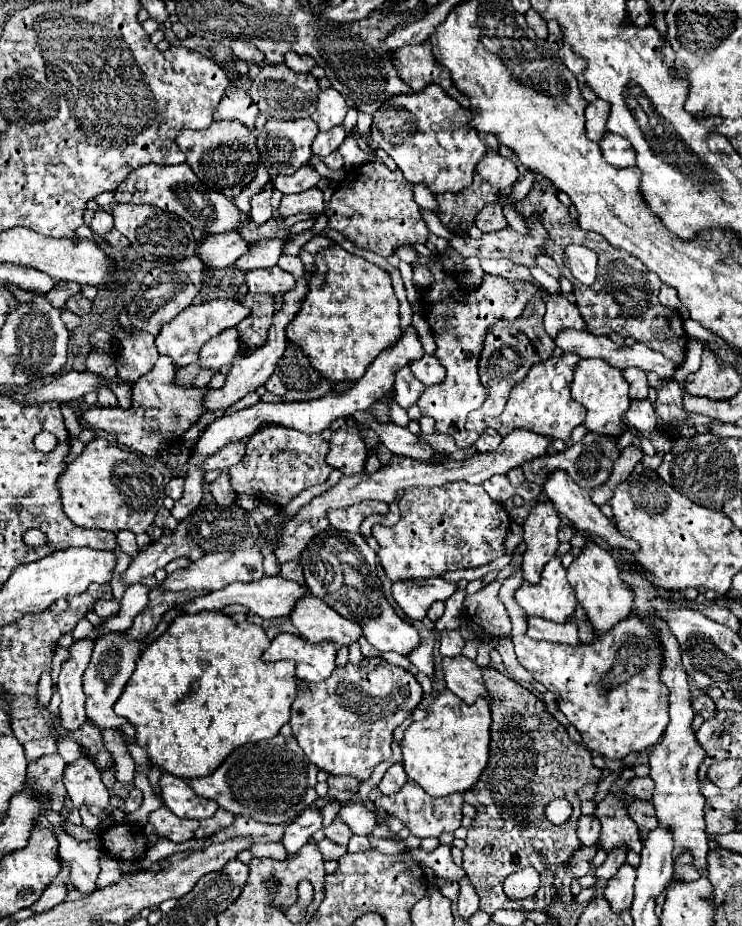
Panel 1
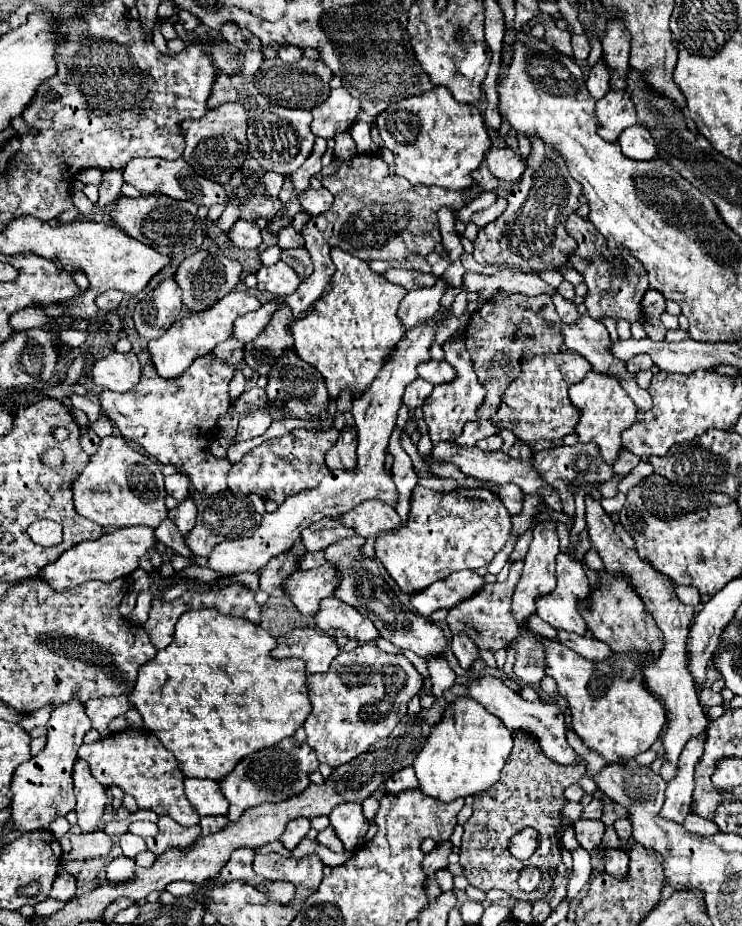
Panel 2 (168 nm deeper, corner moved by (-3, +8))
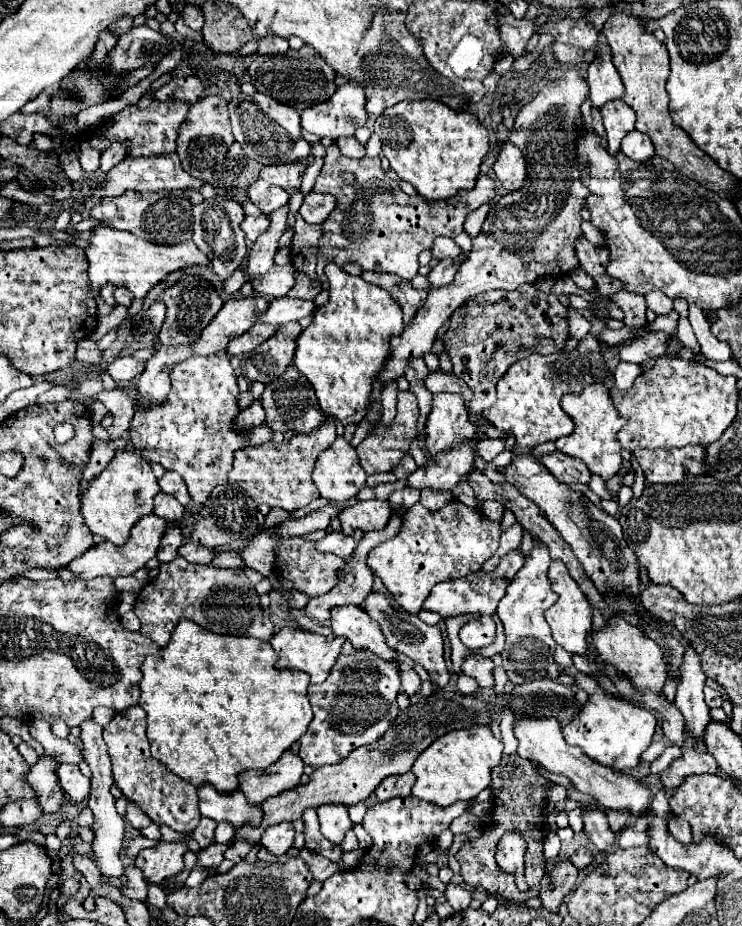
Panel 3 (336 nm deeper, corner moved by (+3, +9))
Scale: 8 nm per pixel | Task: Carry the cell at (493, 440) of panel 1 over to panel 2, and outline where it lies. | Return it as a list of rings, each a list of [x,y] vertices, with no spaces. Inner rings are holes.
[[[492,435],[492,437],[488,437],[488,439],[482,439],[482,441],[478,441],[476,445],[480,447],[480,449],[486,449],[486,451],[498,451],[498,449],[502,449],[502,437],[500,435]]]

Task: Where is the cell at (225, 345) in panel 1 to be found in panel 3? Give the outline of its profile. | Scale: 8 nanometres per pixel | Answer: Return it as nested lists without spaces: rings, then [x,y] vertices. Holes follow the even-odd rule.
[[[274,298],[268,308],[260,314],[260,322],[266,324],[286,324],[292,320],[302,320],[310,316],[314,310],[314,302],[308,300],[294,300],[294,298]]]

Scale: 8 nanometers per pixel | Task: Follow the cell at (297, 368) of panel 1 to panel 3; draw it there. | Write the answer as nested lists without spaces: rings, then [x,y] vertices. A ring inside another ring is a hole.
[[[294,364],[290,368],[286,368],[286,372],[282,376],[278,376],[270,384],[266,384],[266,390],[264,390],[260,402],[266,410],[266,424],[278,432],[286,432],[286,430],[312,432],[326,422],[326,416],[318,406],[312,384],[306,380],[304,374],[298,372],[298,368]]]

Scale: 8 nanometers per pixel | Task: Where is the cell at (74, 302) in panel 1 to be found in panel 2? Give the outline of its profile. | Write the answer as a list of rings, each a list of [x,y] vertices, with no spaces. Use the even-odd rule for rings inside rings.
[[[106,291],[106,293],[102,293],[102,295],[96,299],[96,303],[98,303],[100,311],[104,313],[104,311],[108,311],[108,309],[118,309],[120,303],[122,303],[122,299],[124,299],[124,293],[120,293],[120,291]]]

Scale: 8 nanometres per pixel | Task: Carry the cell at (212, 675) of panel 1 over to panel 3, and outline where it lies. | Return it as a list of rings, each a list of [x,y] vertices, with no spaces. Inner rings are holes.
[[[180,620],[176,624],[176,630],[172,630],[172,638],[168,642],[168,646],[164,646],[160,650],[158,656],[152,656],[146,660],[146,664],[142,666],[142,680],[140,680],[140,706],[146,710],[148,714],[148,740],[152,744],[152,756],[156,760],[160,760],[162,764],[166,764],[174,774],[178,774],[180,778],[188,780],[194,786],[200,786],[204,782],[210,782],[218,792],[232,792],[236,790],[236,776],[242,770],[264,770],[270,764],[274,764],[280,758],[280,752],[288,750],[296,740],[300,740],[300,736],[306,732],[308,724],[312,722],[312,708],[306,696],[306,688],[308,688],[308,674],[300,672],[300,670],[292,670],[292,668],[276,668],[276,652],[272,650],[272,646],[264,640],[256,640],[256,638],[248,638],[248,636],[230,636],[230,634],[214,634],[206,628],[202,628],[200,624],[194,624],[192,620]]]

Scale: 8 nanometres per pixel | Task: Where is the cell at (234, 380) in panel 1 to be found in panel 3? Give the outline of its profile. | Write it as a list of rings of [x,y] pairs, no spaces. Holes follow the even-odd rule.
[[[336,144],[326,148],[324,166],[312,188],[314,192],[328,192],[336,198],[336,208],[322,222],[322,238],[318,246],[316,276],[326,286],[324,266],[336,262],[338,266],[360,264],[364,270],[380,270],[404,280],[418,274],[418,254],[432,248],[434,238],[456,238],[464,230],[466,216],[478,206],[494,198],[494,182],[488,176],[478,176],[472,190],[460,190],[448,200],[426,200],[418,194],[408,196],[396,182],[384,176],[380,158],[346,158],[338,152]],[[352,172],[354,182],[344,182],[342,174]]]

